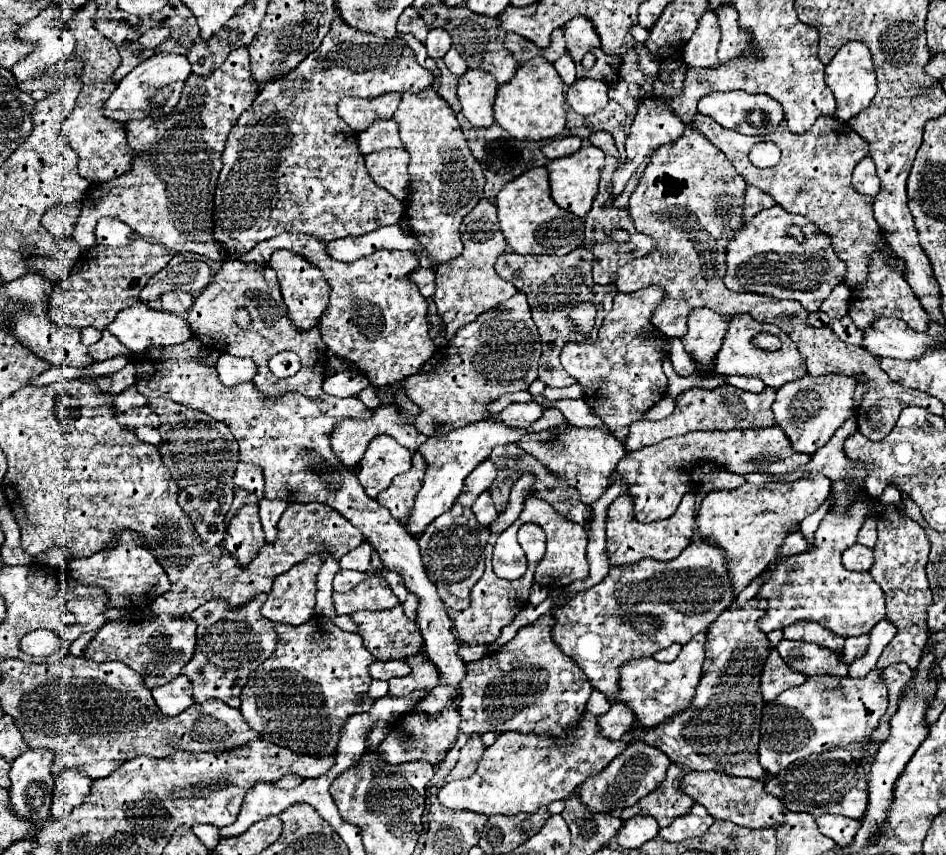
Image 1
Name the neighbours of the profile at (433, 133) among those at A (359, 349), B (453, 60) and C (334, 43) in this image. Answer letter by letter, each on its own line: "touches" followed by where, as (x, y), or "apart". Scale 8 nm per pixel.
A: touches (414, 254)
B: apart
C: touches (417, 92)

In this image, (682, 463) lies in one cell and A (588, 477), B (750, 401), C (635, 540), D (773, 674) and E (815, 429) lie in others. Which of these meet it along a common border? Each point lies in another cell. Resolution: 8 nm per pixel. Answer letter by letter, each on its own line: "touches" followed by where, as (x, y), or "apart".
A: touches (617, 465)
B: touches (702, 430)
C: touches (655, 520)
D: apart
E: touches (790, 441)

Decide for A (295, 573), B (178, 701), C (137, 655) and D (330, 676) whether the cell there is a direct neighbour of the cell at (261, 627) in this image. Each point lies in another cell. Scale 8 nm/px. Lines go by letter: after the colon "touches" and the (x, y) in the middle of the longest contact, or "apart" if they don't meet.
A: touches (262, 607)
B: touches (190, 684)
C: touches (195, 642)
D: touches (260, 663)

